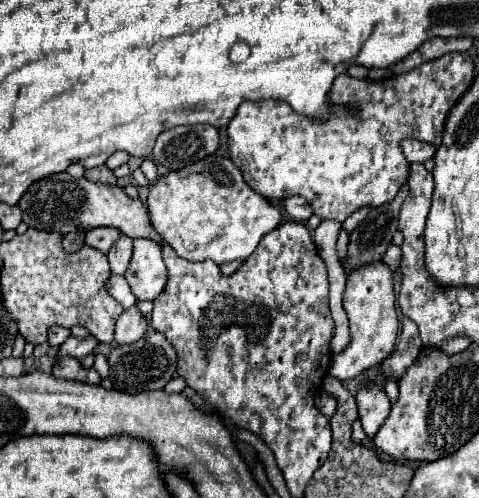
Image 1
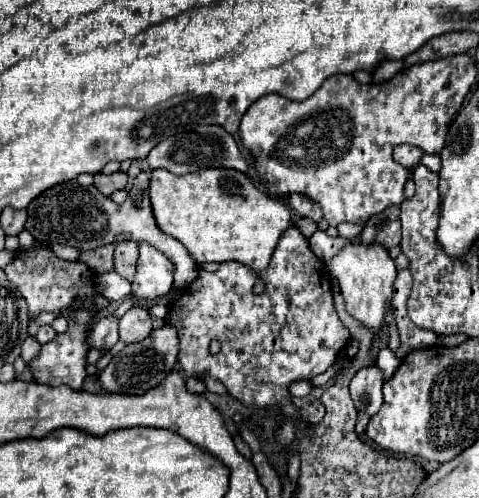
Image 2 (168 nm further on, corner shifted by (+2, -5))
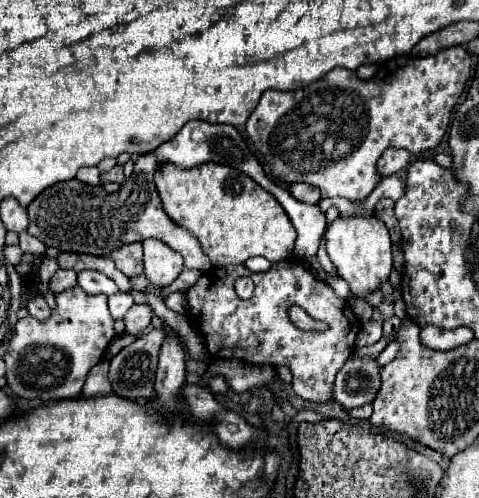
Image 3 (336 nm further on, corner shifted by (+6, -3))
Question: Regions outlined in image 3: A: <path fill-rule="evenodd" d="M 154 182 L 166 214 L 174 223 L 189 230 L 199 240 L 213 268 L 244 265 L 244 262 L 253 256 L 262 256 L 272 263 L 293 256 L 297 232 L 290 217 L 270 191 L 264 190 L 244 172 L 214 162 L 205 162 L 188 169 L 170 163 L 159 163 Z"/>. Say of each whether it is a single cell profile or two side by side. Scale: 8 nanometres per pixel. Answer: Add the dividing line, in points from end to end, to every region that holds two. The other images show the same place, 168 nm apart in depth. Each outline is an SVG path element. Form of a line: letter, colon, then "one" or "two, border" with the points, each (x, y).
A: one

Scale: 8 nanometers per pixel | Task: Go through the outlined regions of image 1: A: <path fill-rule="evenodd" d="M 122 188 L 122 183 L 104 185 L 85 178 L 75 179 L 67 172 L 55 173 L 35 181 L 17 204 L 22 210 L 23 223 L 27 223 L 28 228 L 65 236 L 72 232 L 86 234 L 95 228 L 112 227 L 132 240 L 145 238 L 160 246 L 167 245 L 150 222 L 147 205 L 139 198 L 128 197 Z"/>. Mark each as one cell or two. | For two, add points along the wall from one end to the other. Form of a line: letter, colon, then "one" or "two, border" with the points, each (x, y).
A: one

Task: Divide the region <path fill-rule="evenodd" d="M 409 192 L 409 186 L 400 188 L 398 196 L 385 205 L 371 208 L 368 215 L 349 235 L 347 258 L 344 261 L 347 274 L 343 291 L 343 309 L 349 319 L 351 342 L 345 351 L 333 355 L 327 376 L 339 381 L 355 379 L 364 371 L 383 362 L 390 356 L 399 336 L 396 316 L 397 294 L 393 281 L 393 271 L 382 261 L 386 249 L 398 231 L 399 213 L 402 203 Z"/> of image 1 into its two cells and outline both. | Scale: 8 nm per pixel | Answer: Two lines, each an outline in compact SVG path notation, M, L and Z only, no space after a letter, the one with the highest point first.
M409 186L400 188L398 196L391 203L371 208L356 226L356 230L349 235L348 255L344 261L346 274L358 265L382 261L398 231L399 213L408 192Z
M384 261L358 265L347 273L342 299L343 309L349 319L351 342L345 351L333 355L327 376L341 382L355 379L367 369L386 360L392 353L400 330L392 273L392 269Z

